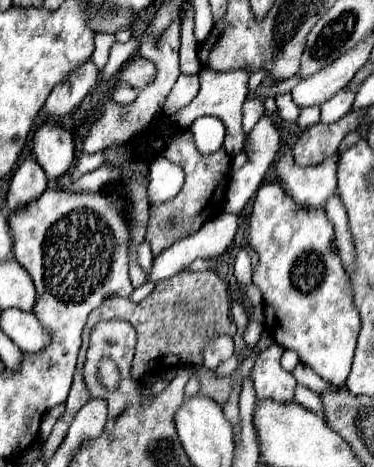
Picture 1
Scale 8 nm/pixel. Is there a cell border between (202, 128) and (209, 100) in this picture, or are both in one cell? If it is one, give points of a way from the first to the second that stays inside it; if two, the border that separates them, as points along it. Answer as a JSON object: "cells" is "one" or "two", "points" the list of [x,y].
{"cells":"two","points":[[189,129],[202,116],[217,116],[226,127],[223,148]]}

